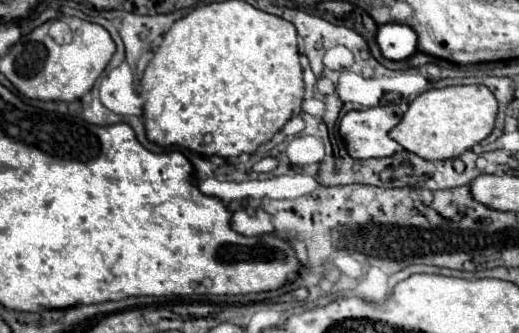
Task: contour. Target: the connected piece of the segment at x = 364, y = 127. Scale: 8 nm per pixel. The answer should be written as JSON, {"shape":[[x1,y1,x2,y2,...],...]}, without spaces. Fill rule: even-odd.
{"shape":[[379,105,363,111,349,111,339,123,339,135,345,141,347,153,353,159,371,159,371,157,391,157,403,147,389,137,389,131,401,121,403,113,397,105]]}

